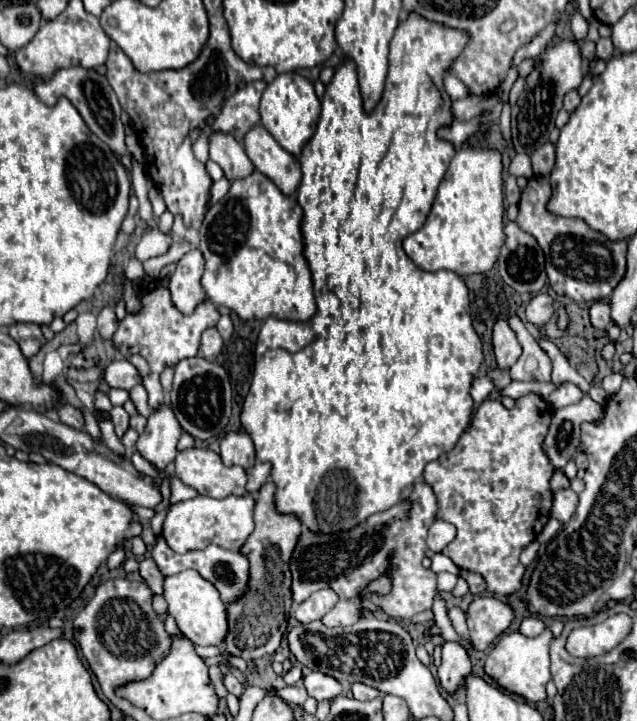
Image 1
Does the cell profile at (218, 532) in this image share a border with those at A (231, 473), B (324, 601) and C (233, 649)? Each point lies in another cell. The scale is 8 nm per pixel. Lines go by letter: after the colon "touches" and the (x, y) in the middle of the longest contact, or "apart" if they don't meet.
A: touches (222, 497)
B: apart
C: touches (253, 523)

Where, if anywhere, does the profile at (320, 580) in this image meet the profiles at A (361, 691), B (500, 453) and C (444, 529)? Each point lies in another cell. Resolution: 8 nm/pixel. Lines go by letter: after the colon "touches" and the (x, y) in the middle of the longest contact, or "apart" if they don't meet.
A: apart
B: touches (434, 495)
C: touches (427, 533)

